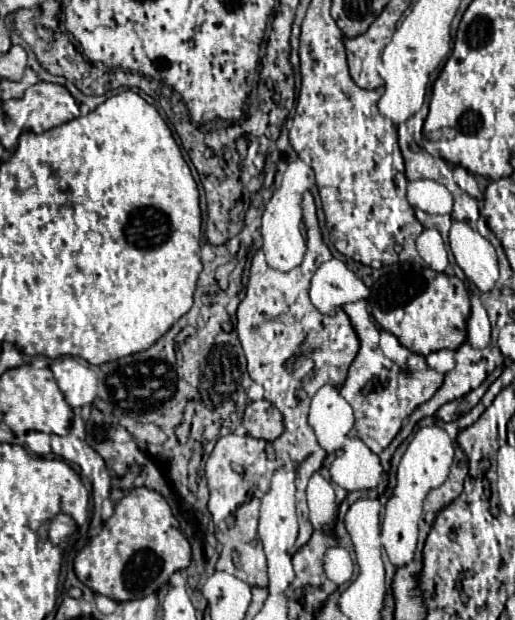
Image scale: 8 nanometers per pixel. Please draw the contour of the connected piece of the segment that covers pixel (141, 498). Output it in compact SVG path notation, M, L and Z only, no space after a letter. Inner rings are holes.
M133 488L117 502L113 516L103 524L101 532L77 552L75 574L97 594L127 602L157 592L169 582L173 572L187 568L189 562L191 546L167 500L155 490Z

